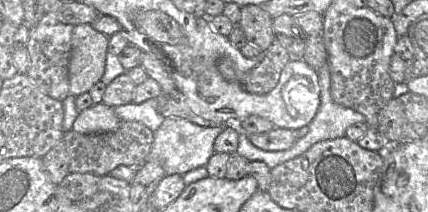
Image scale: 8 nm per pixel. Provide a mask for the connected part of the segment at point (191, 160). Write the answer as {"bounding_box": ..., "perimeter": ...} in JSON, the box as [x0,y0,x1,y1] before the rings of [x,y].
{"bounding_box":[147,116,224,186],"perimeter":[[[169,116],[154,131],[154,141],[147,161],[158,162],[166,175],[183,175],[185,185],[188,186],[209,176],[206,164],[215,153],[214,142],[223,128],[224,125],[202,127],[184,118]]]}

